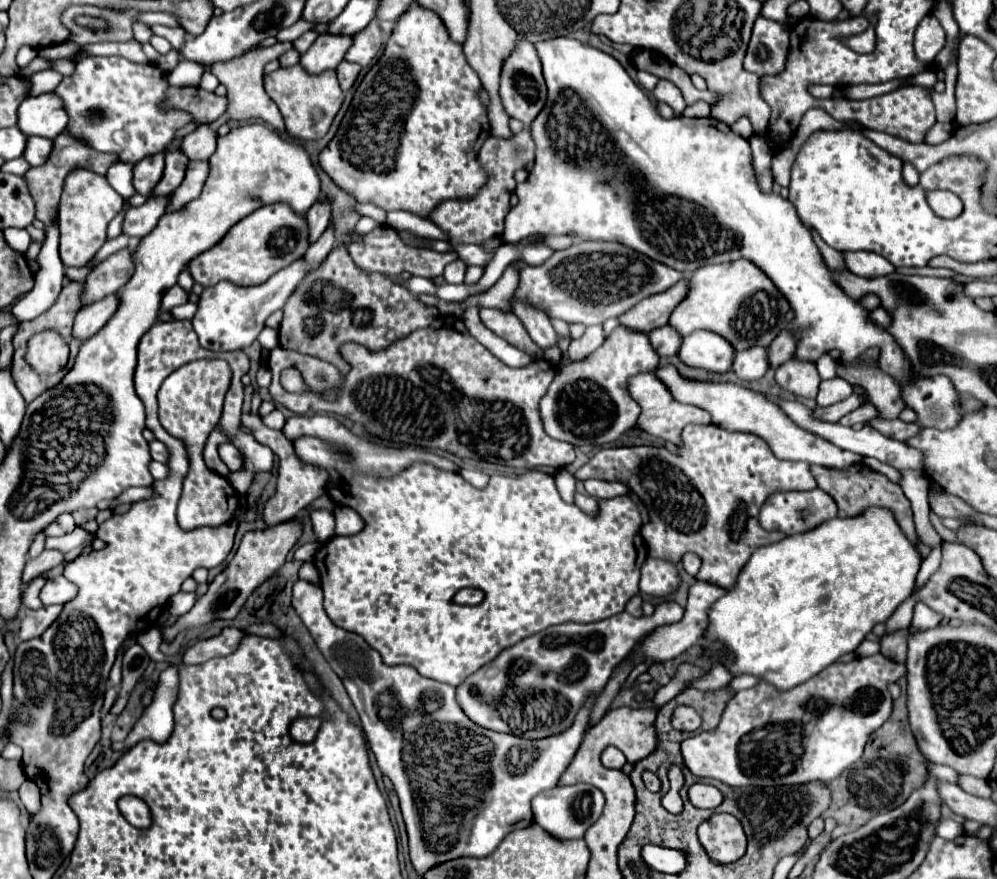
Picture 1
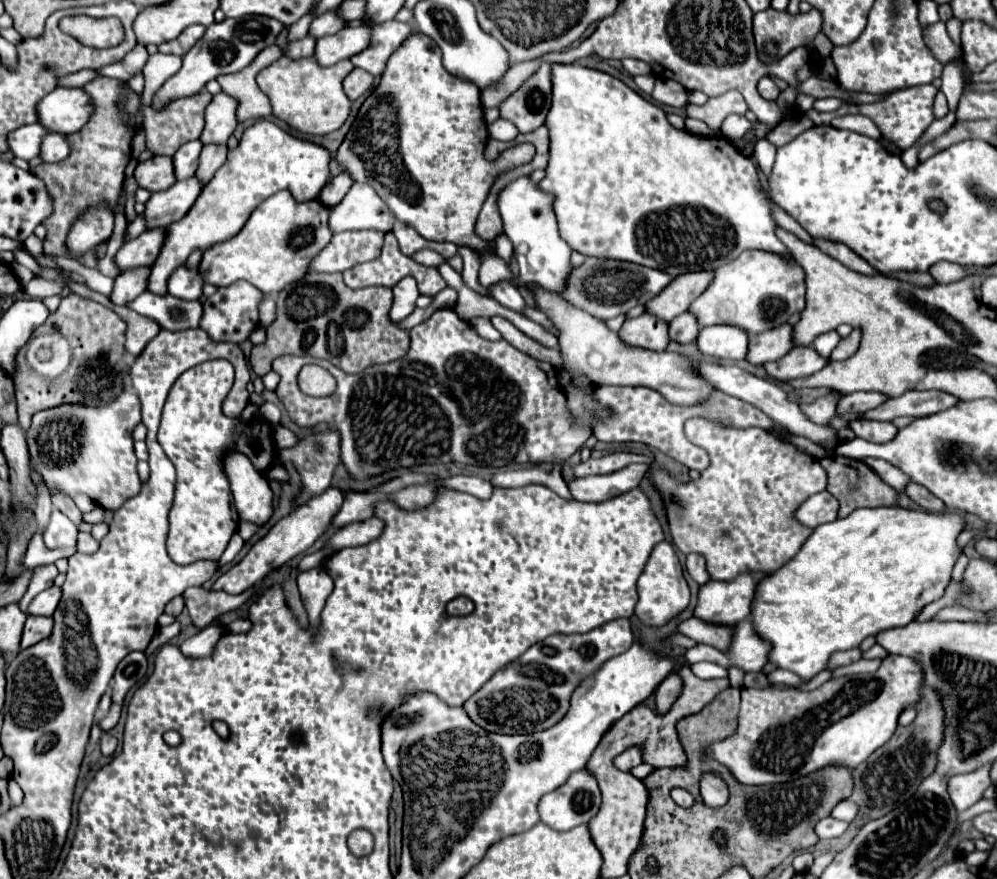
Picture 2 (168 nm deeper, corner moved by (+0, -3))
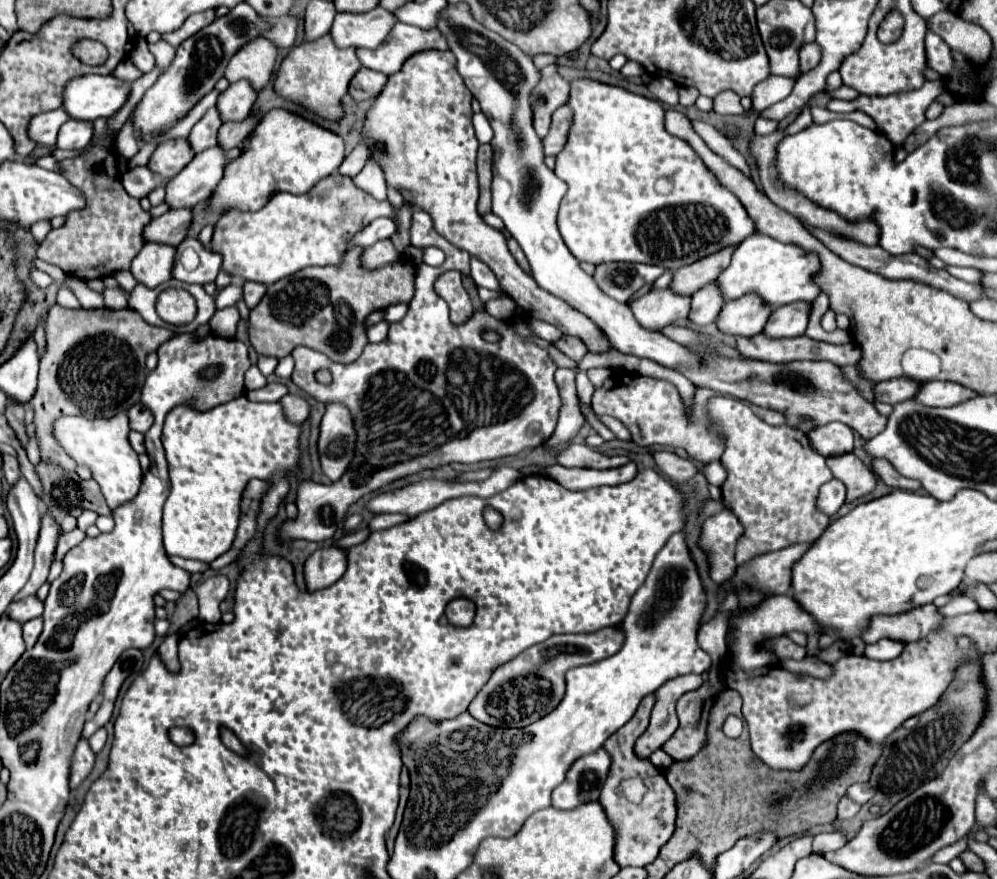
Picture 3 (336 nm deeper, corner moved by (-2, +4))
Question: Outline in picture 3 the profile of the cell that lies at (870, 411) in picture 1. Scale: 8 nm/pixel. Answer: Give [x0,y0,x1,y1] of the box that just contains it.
[915,382,977,406]

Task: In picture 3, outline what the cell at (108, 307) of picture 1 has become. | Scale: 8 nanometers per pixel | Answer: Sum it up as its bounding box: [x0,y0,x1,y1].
[131,242,175,288]

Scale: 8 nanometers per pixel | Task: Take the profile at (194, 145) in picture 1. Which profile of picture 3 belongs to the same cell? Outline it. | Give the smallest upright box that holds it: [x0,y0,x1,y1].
[217,80,257,122]

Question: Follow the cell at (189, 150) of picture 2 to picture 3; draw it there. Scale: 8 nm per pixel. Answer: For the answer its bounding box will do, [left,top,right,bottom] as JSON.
[189,106,223,152]

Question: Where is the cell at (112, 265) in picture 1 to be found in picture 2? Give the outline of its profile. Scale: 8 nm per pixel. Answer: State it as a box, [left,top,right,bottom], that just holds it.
[115,229,165,271]

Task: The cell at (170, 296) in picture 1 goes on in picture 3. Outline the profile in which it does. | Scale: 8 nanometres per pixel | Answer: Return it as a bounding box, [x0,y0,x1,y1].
[173,238,221,284]

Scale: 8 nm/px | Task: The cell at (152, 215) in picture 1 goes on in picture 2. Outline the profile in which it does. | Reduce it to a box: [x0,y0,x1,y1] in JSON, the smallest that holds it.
[143,177,203,229]

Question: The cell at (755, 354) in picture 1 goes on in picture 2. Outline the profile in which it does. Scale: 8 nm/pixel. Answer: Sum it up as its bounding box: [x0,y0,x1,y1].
[745,323,793,367]

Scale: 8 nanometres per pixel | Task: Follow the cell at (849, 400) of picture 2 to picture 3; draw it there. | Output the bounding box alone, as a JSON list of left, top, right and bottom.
[875,378,921,404]

